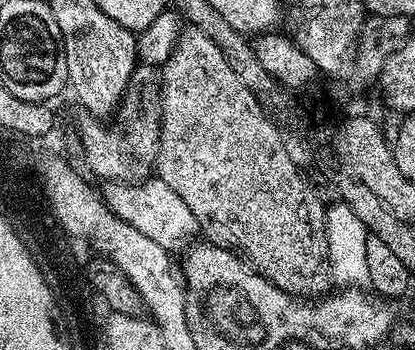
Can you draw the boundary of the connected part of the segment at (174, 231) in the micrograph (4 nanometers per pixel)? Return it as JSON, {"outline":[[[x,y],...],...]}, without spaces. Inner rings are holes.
{"outline":[[[149,177],[144,182],[122,183],[109,181],[104,184],[103,202],[114,215],[121,218],[131,229],[139,229],[143,237],[151,237],[155,245],[164,247],[173,253],[180,243],[188,244],[193,234],[198,234],[199,228],[191,209],[183,205],[183,197],[175,193],[175,189],[167,189],[162,179]]]}

